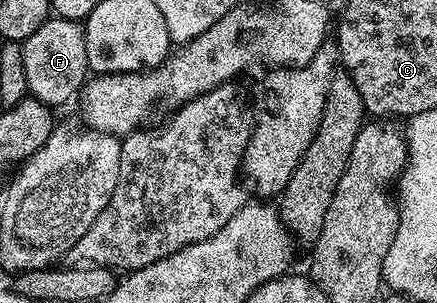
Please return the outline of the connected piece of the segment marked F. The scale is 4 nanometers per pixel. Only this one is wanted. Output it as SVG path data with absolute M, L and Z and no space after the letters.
M51 16L44 27L39 27L28 39L21 42L24 55L24 71L28 75L29 96L45 105L59 107L65 101L79 96L88 80L88 51L86 50L86 30L72 19Z

